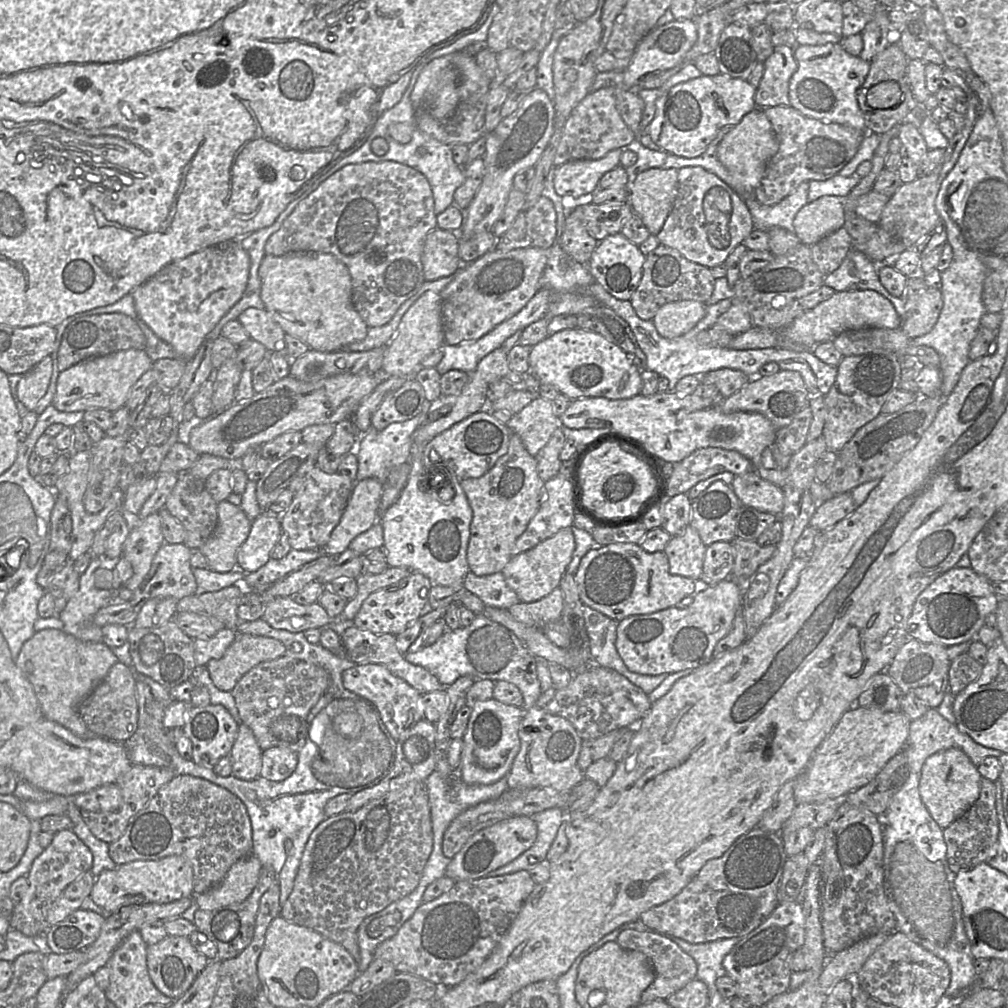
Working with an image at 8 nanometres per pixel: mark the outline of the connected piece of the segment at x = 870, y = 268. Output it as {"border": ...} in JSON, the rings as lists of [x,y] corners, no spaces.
{"border":[[[852,246],[842,264],[824,277],[823,284],[836,292],[846,291],[848,288],[874,290],[892,303],[901,318],[905,311],[905,301],[885,289],[879,280],[878,269],[878,263]]]}

